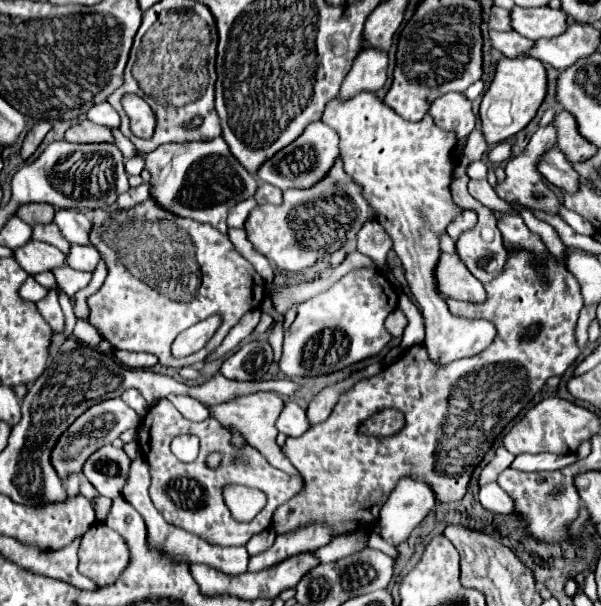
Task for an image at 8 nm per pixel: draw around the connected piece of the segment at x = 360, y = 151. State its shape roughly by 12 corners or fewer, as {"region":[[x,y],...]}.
{"region":[[370,92],[328,102],[346,172],[394,240],[424,344],[448,364],[490,322],[454,318],[434,276],[456,134]]}

